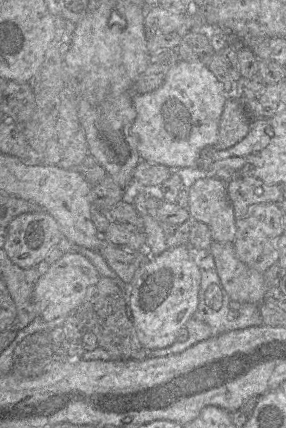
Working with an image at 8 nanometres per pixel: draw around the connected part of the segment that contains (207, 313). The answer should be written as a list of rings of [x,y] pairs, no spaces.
[[[210,253],[198,261],[198,267],[201,272],[199,303],[195,313],[186,322],[184,327],[188,331],[188,338],[184,342],[176,341],[168,347],[151,350],[148,354],[149,357],[163,357],[181,353],[199,342],[222,333],[263,324],[259,304],[240,303],[238,311],[230,309],[229,303],[231,299],[221,284],[214,258]]]

